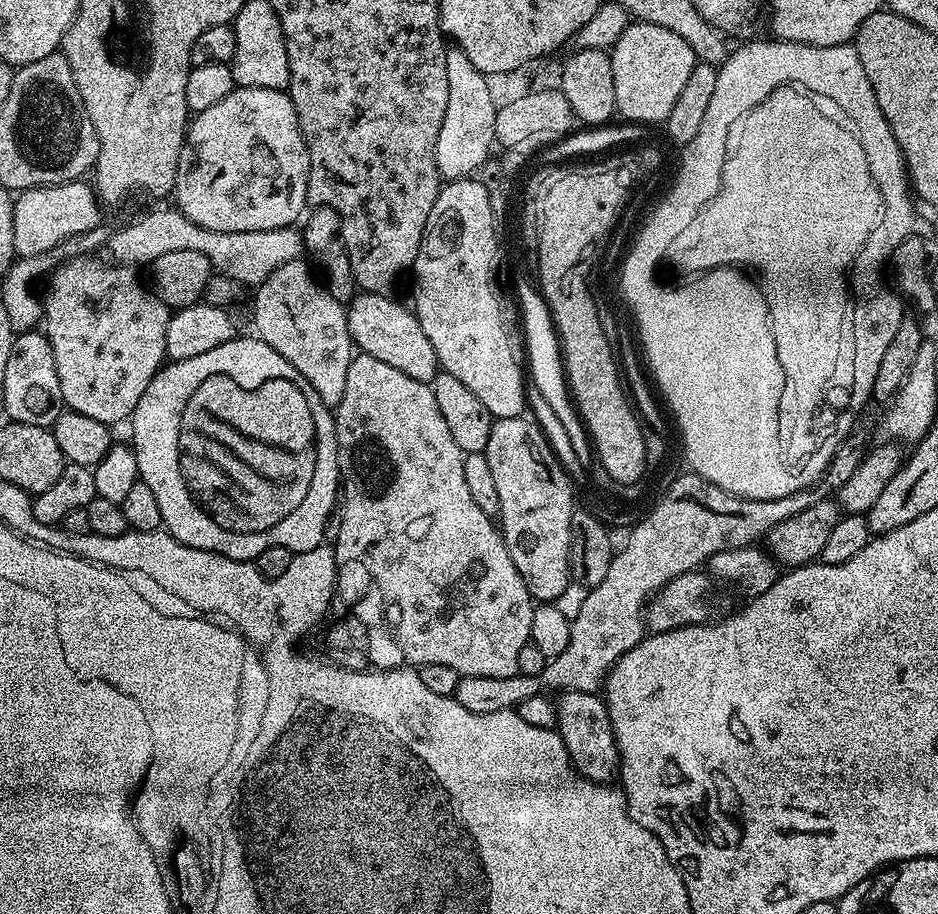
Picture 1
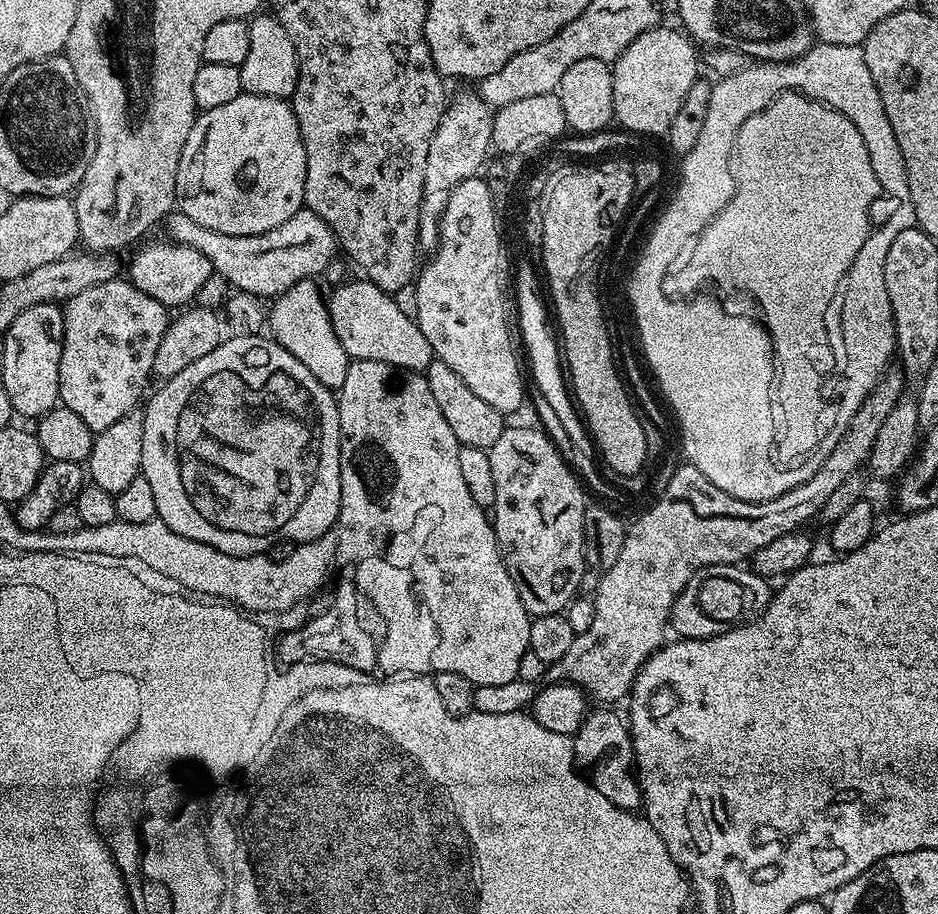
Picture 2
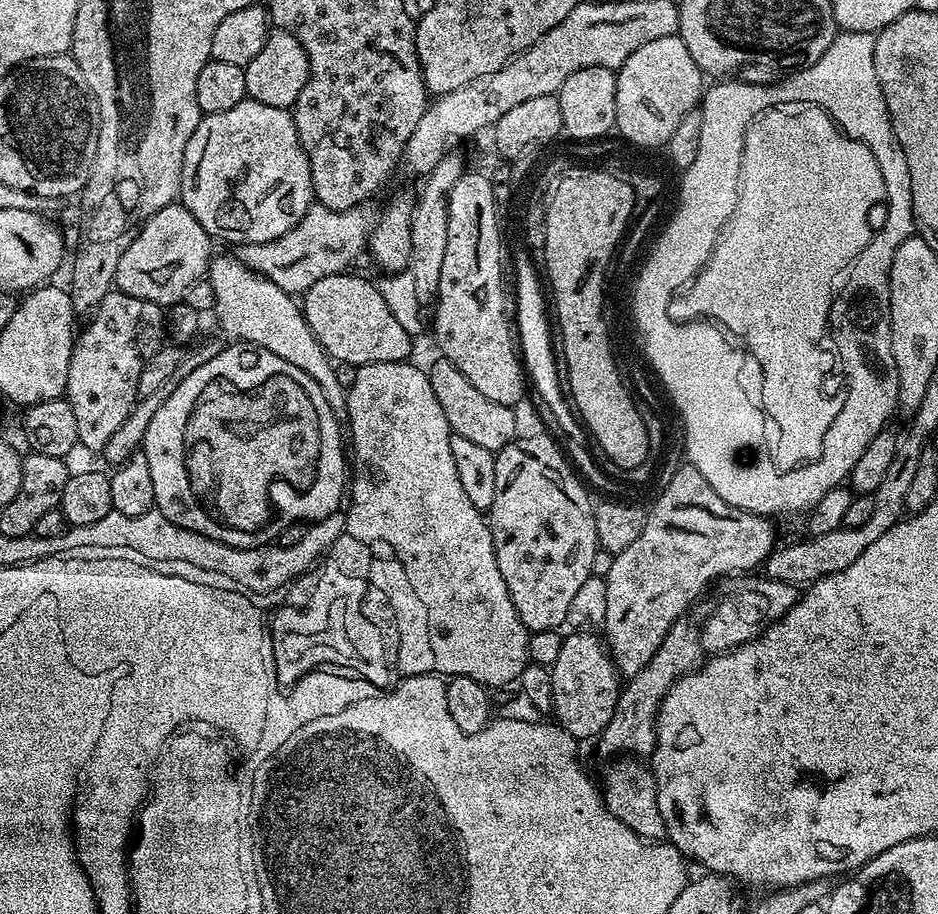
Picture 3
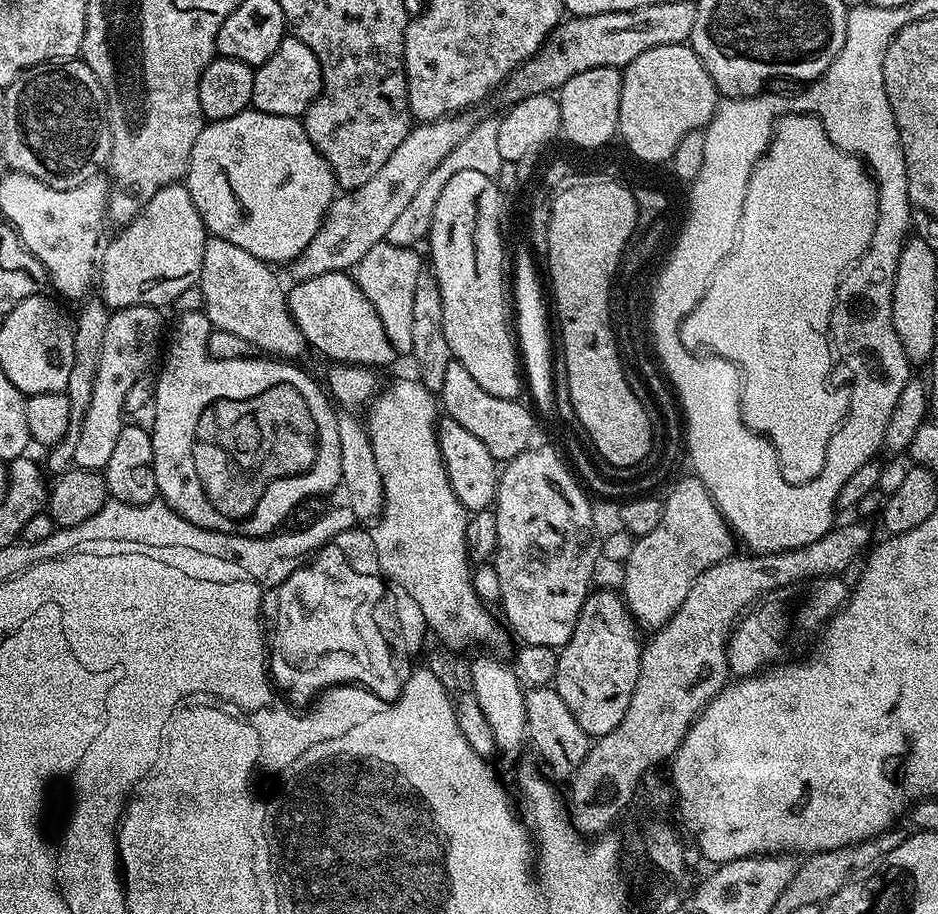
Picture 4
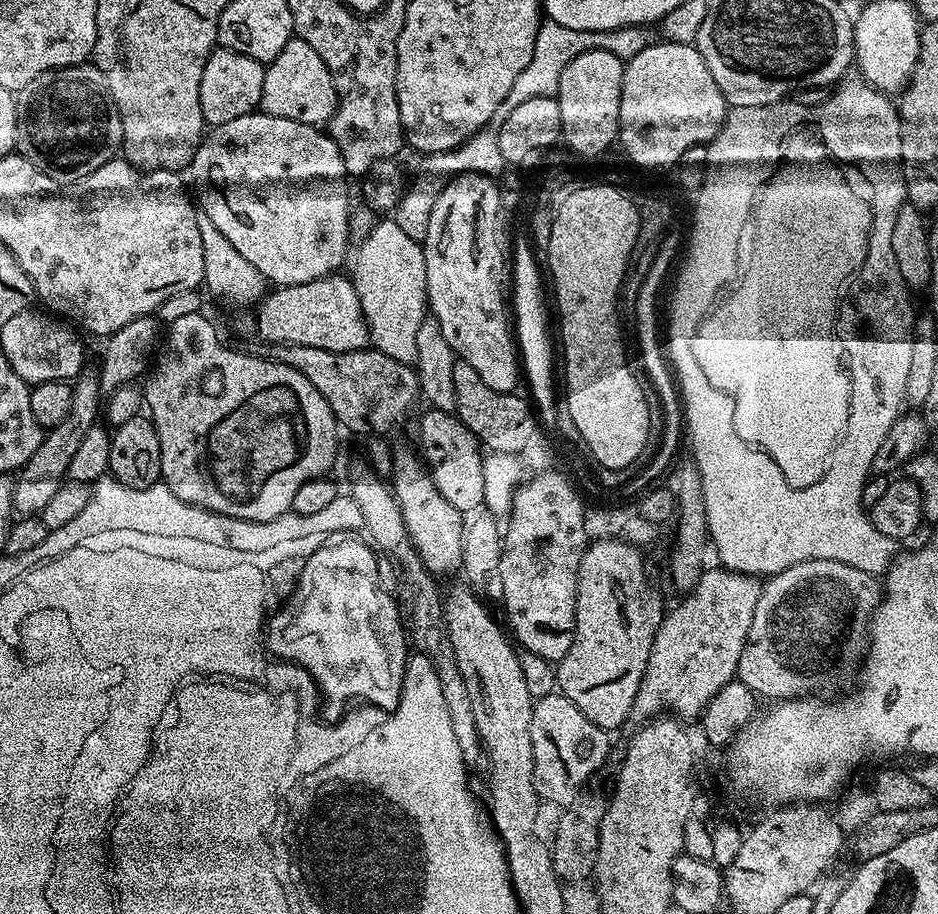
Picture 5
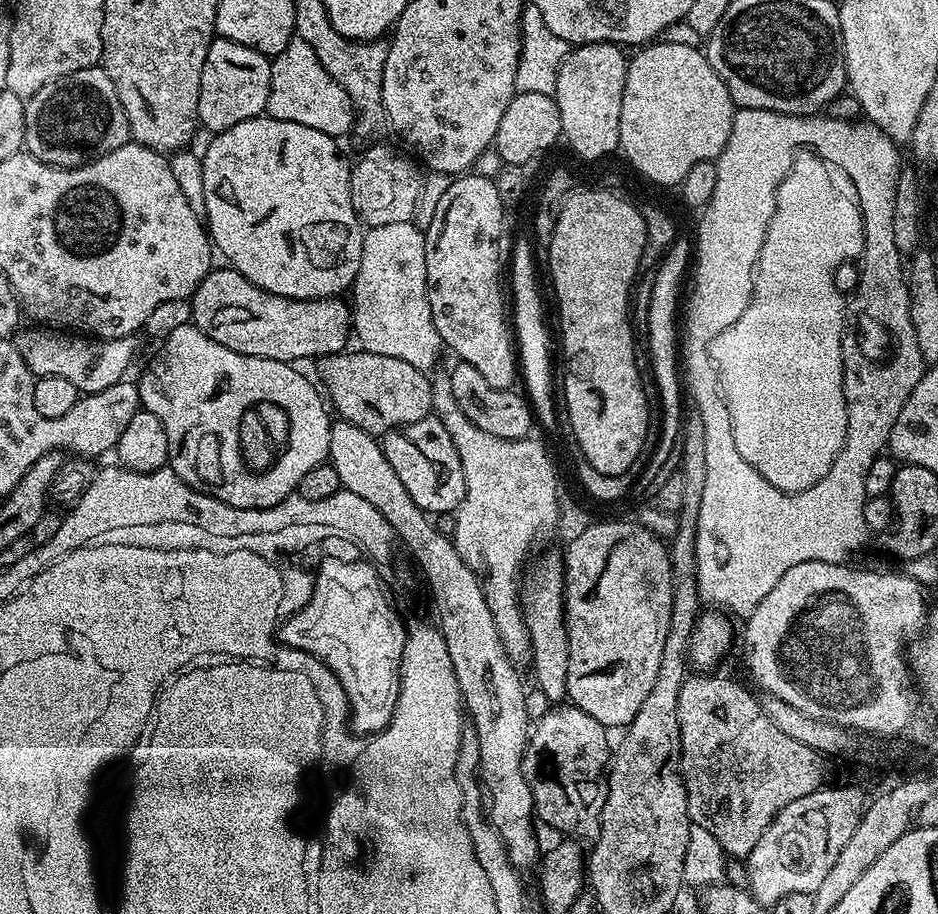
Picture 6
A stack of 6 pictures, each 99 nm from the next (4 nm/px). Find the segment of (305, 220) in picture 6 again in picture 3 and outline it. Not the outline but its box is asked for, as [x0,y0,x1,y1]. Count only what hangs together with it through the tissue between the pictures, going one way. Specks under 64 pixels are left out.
[178,98,314,246]

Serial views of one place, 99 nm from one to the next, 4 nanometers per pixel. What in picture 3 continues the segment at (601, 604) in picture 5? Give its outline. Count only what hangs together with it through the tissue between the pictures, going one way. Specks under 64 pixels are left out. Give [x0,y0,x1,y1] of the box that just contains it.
[550,631,622,742]

